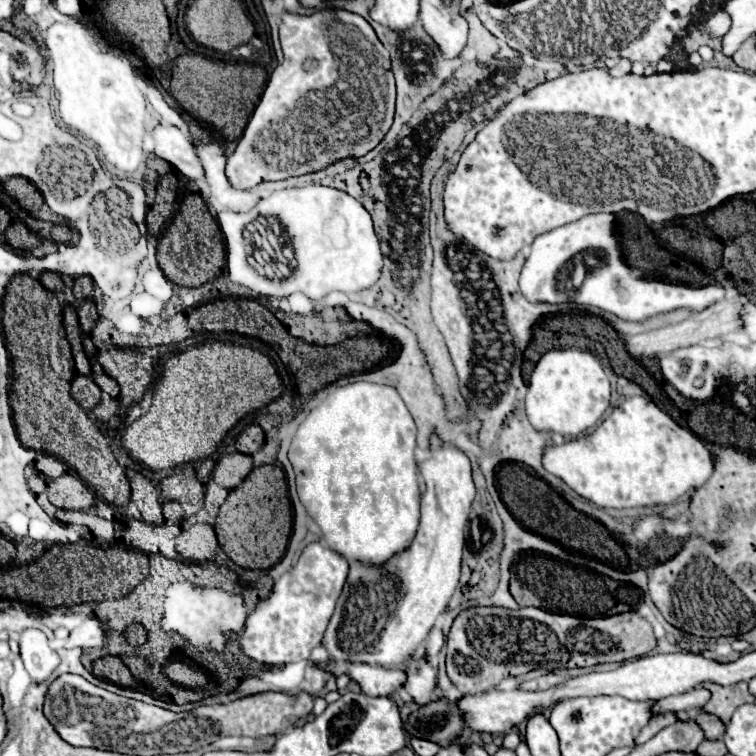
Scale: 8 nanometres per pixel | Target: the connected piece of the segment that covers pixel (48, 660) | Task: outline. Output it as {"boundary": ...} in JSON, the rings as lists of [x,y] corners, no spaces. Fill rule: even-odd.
{"boundary":[[[36,639],[20,641],[20,655],[30,677],[36,683],[48,679],[48,675],[60,663],[60,657],[46,645],[46,641],[36,641]]]}

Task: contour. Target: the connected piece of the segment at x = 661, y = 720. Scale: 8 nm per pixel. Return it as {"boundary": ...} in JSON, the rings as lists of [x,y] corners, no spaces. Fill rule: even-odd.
{"boundary":[[[664,713],[664,715],[654,715],[650,721],[648,721],[648,725],[640,731],[640,735],[636,737],[636,745],[640,745],[640,743],[646,743],[650,737],[654,737],[662,727],[666,727],[666,725],[670,725],[670,723],[674,723],[674,713]]]}

